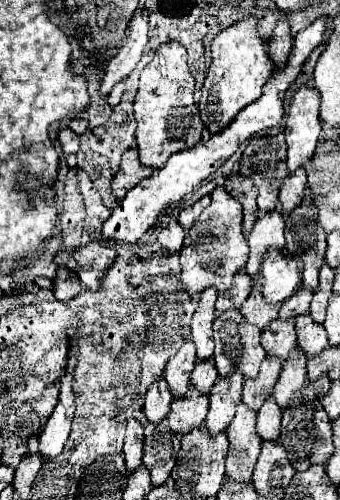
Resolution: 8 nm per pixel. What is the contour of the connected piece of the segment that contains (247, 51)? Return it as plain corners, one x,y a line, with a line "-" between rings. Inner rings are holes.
246,16
238,20
236,24
224,28
214,40
212,40
212,64
208,70
208,76
202,86
202,98
200,98
200,116
210,134
216,134
232,122
232,118
250,102
260,98
264,82
270,78
274,64
268,54
268,42
258,32
258,18

